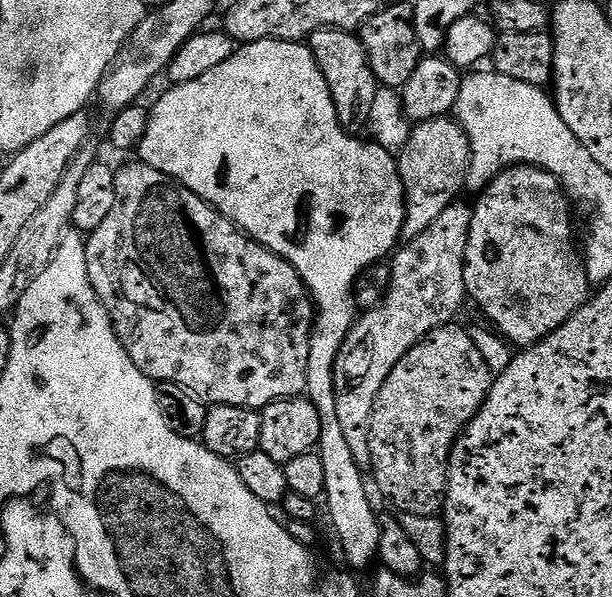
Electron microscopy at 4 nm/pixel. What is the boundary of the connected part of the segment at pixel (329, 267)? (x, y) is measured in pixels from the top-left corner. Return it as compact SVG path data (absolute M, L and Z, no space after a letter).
M270 38L240 45L235 54L229 56L225 64L217 64L213 72L167 88L150 111L149 128L145 128L145 136L137 148L138 161L174 178L214 210L220 210L254 242L293 264L311 296L317 311L317 325L311 332L305 396L313 408L317 408L321 424L317 453L325 468L322 497L327 498L331 526L352 566L348 567L360 572L371 561L376 561L381 518L375 515L367 499L364 467L353 460L353 448L349 448L335 419L335 365L341 344L345 344L357 317L355 281L374 262L386 259L401 242L405 204L396 155L372 140L362 142L359 136L344 130L337 120L337 108L333 108L333 96L329 96L329 84L325 76L321 76L321 68L317 68L310 45L303 42Z

